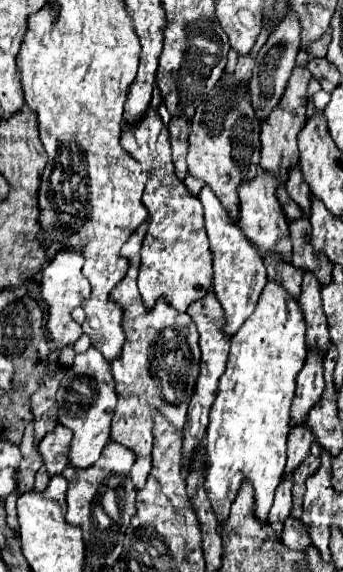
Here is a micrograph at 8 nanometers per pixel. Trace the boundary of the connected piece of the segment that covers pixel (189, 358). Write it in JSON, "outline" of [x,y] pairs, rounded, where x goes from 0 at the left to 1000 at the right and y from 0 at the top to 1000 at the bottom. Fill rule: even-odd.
{"outline":[[[417,390],[399,407],[353,432],[353,446],[376,456],[376,474],[364,488],[341,498],[341,530],[359,537],[359,579],[370,586],[359,617],[324,638],[341,684],[341,715],[324,740],[324,771],[382,785],[394,792],[394,813],[376,827],[394,855],[423,851],[423,837],[440,820],[440,790],[446,783],[446,731],[440,708],[452,698],[475,701],[481,729],[516,750],[539,747],[551,698],[563,691],[574,659],[580,659],[580,589],[569,561],[545,547],[516,547],[481,526],[458,526],[446,544],[423,544],[405,509],[399,509],[399,463],[411,439],[411,414],[423,411],[429,390]],[[446,621],[446,638],[440,638]]]}

